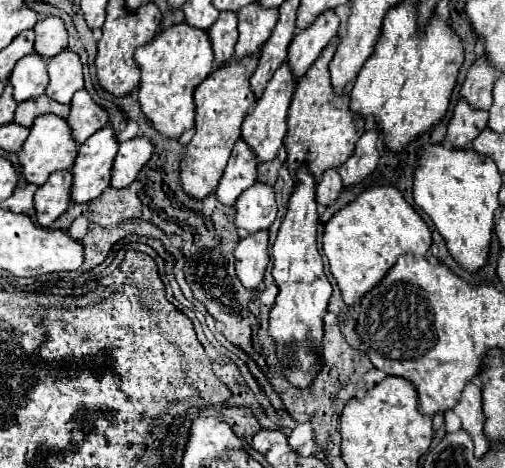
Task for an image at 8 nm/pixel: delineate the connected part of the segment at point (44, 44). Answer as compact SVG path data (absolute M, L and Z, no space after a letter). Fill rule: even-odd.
M48 16L46 20L40 20L34 26L34 32L34 50L44 58L52 58L68 48L68 30L64 26L64 20L58 16Z

